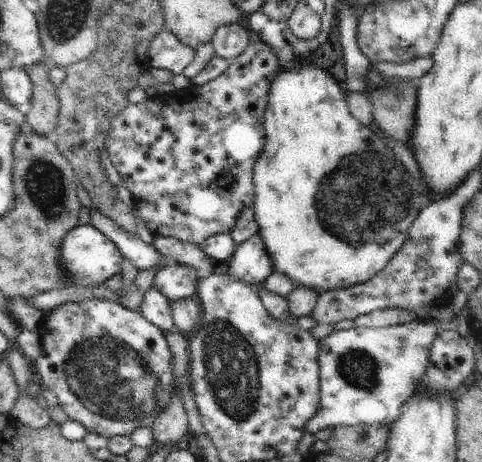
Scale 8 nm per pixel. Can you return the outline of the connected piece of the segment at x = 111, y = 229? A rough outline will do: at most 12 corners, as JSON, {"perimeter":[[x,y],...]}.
{"perimeter":[[99,209],[90,224],[139,270],[167,262],[153,244],[123,231]]}

